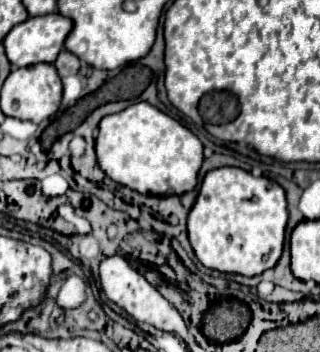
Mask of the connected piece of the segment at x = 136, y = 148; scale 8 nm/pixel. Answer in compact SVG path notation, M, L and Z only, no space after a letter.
M138 102L122 112L104 116L98 126L98 164L114 182L148 196L180 196L196 188L204 162L202 142L178 120L148 102Z

